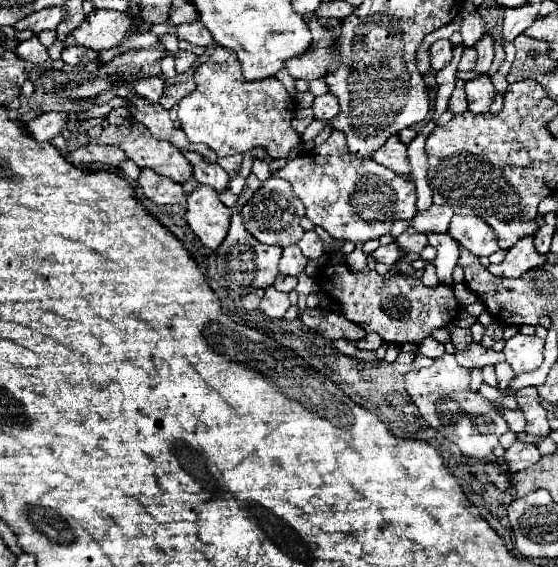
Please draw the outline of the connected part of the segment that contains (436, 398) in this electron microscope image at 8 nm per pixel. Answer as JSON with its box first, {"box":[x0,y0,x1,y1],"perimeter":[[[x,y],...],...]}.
{"box":[404,354,508,460],"perimeter":[[[442,354],[440,358],[434,358],[434,364],[430,368],[412,370],[404,374],[404,388],[410,400],[416,404],[420,418],[428,426],[432,426],[438,434],[454,442],[462,450],[462,454],[476,460],[486,460],[492,456],[498,438],[508,432],[508,424],[504,420],[502,410],[492,406],[490,400],[470,388],[468,378],[470,370],[460,366],[454,354]]]}

